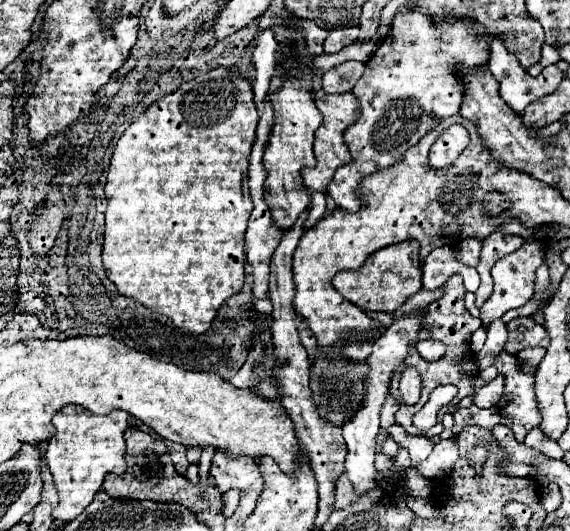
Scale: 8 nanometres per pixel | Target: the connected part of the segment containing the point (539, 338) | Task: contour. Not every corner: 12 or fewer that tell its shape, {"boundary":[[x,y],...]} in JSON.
{"boundary":[[533,318],[509,322],[505,350],[517,354],[527,346],[547,348],[547,330]]}

